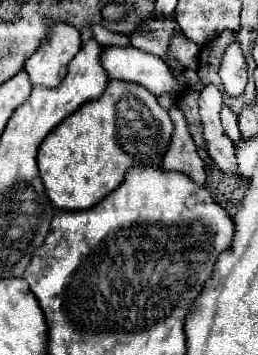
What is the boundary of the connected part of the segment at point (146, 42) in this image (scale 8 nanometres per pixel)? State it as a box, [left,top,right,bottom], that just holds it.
[130,17,182,61]

